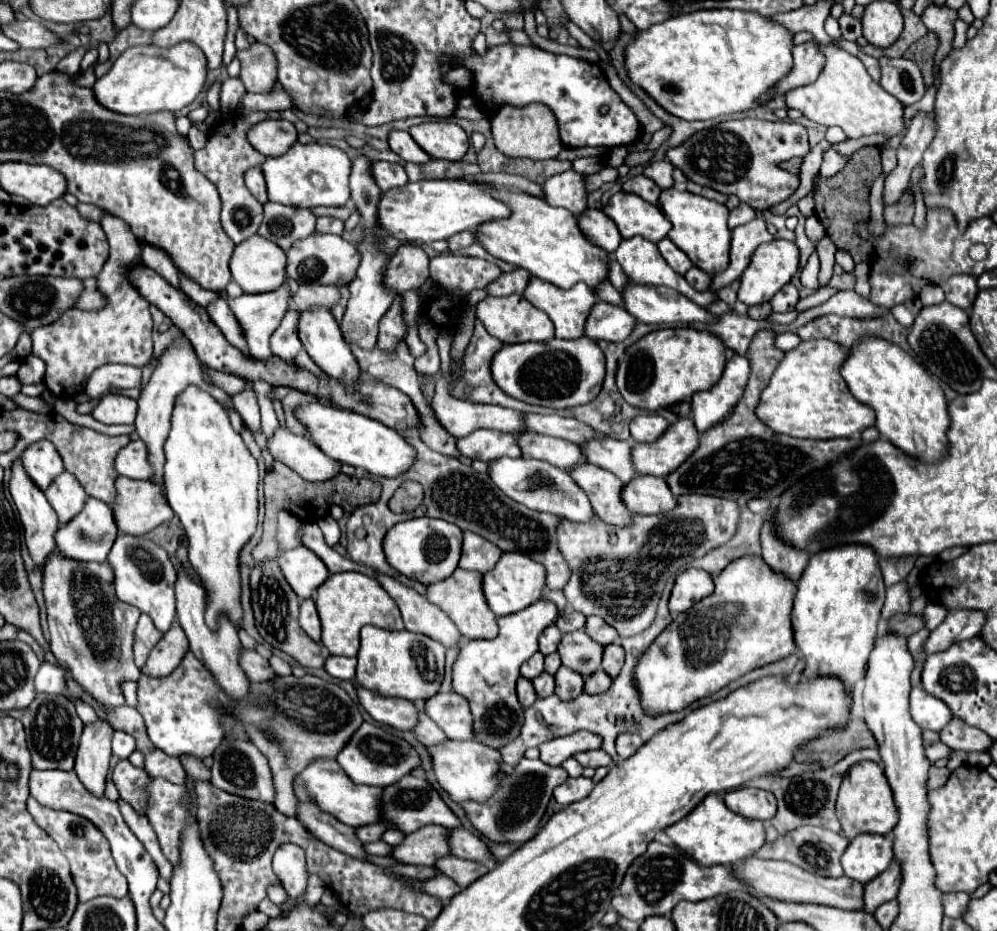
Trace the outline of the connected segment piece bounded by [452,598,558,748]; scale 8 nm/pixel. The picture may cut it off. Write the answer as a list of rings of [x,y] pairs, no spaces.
[[[540,598],[530,608],[524,608],[524,612],[516,612],[514,616],[500,616],[500,632],[494,640],[470,640],[460,648],[458,660],[454,664],[452,686],[472,704],[472,712],[476,716],[476,740],[480,744],[502,748],[518,736],[520,724],[524,722],[524,712],[516,698],[520,666],[536,652],[540,634],[552,626],[556,618],[556,604]]]

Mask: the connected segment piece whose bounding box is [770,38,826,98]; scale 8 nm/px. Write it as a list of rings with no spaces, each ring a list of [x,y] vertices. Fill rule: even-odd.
[[[808,40],[800,46],[794,46],[794,68],[792,72],[776,86],[776,90],[770,92],[770,98],[778,96],[778,94],[784,94],[784,92],[790,92],[794,88],[800,88],[800,86],[808,86],[812,84],[822,68],[824,68],[824,54],[820,50],[820,44],[818,40]]]

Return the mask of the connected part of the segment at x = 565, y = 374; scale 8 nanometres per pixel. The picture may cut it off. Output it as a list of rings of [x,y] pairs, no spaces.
[[[590,338],[578,340],[558,340],[552,342],[522,342],[522,344],[504,344],[492,358],[492,378],[498,388],[504,388],[504,394],[522,400],[526,404],[546,406],[546,408],[572,408],[580,404],[588,404],[594,400],[602,388],[604,380],[604,354],[598,344]]]

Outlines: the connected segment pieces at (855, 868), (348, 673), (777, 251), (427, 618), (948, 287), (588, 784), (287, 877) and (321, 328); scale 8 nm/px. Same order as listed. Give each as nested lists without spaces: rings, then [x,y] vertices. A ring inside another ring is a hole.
[[[858,834],[850,840],[848,848],[842,854],[844,874],[860,884],[870,882],[880,872],[884,872],[894,856],[892,838],[882,834]]]
[[[330,656],[324,664],[326,672],[334,678],[340,680],[354,680],[356,672],[356,658],[346,658],[346,656]]]
[[[772,240],[772,244],[764,244],[760,246],[754,256],[752,262],[748,264],[748,268],[744,270],[744,274],[740,276],[740,288],[738,288],[738,298],[746,304],[746,306],[758,306],[762,302],[770,302],[770,298],[784,286],[790,282],[790,278],[796,274],[798,270],[798,248],[794,242],[788,240]]]
[[[380,574],[380,584],[398,604],[406,630],[426,634],[432,640],[438,640],[440,644],[444,644],[446,648],[456,648],[460,644],[462,634],[456,628],[456,624],[440,608],[430,604],[426,596],[420,596],[416,590],[384,574]]]
[[[950,276],[948,280],[944,280],[942,290],[950,304],[954,304],[966,312],[972,308],[974,298],[978,294],[976,278],[972,278],[972,276]]]
[[[568,778],[564,784],[556,786],[554,788],[554,798],[558,804],[562,806],[568,806],[572,802],[580,802],[584,800],[594,788],[594,780],[592,778]]]
[[[292,843],[283,844],[274,854],[274,872],[280,876],[280,884],[290,898],[304,894],[306,888],[306,862],[304,850]]]
[[[312,308],[308,312],[302,312],[300,318],[300,332],[298,332],[306,352],[310,354],[310,358],[322,368],[322,372],[326,372],[330,378],[344,382],[344,384],[354,384],[360,380],[360,366],[356,362],[356,358],[352,356],[348,344],[342,338],[340,326],[334,320],[334,316],[326,310],[326,308]]]

